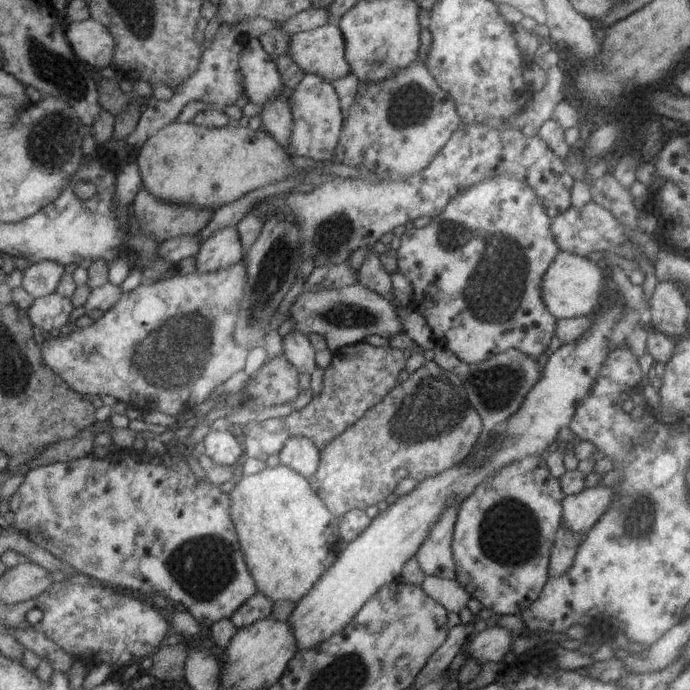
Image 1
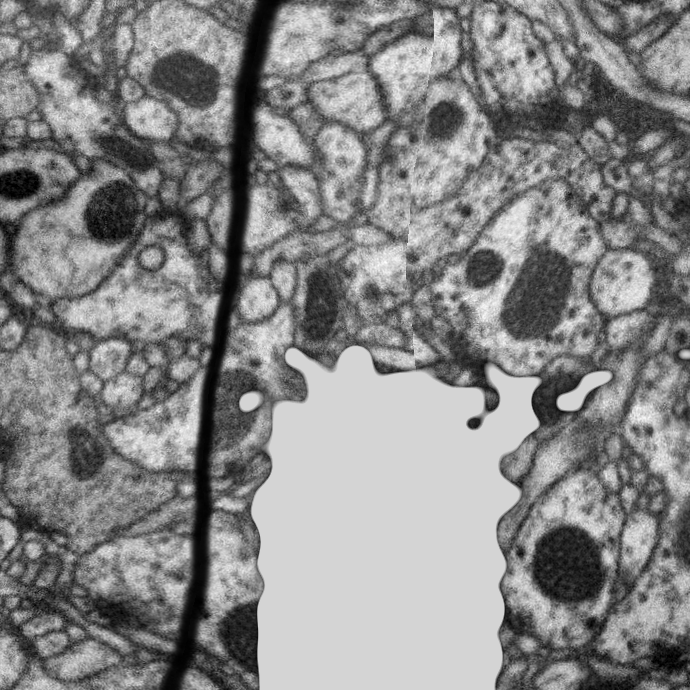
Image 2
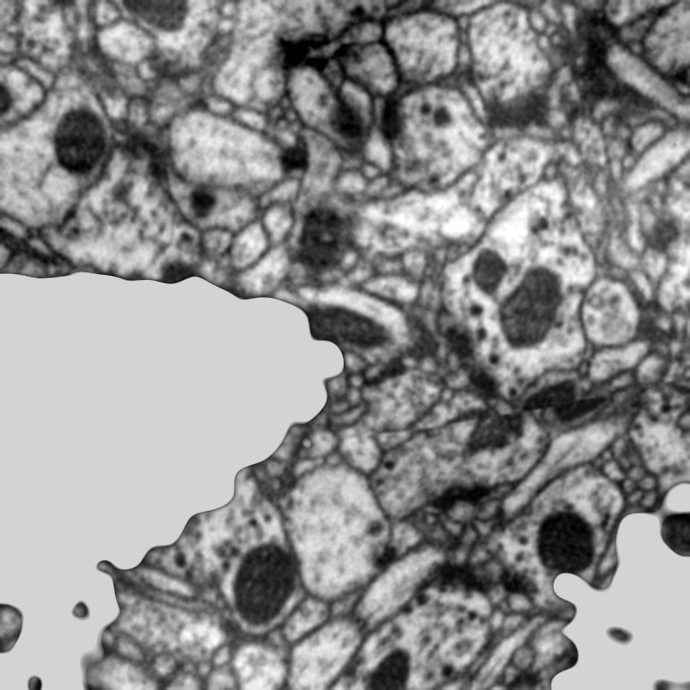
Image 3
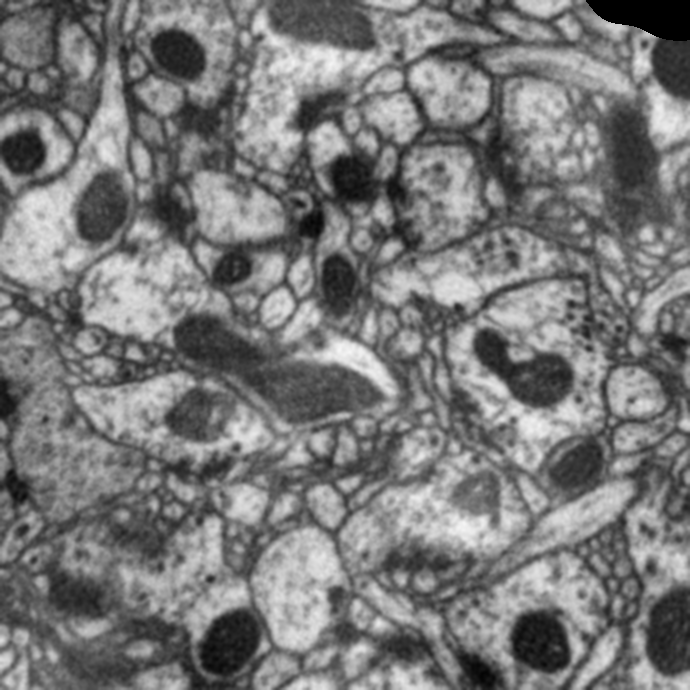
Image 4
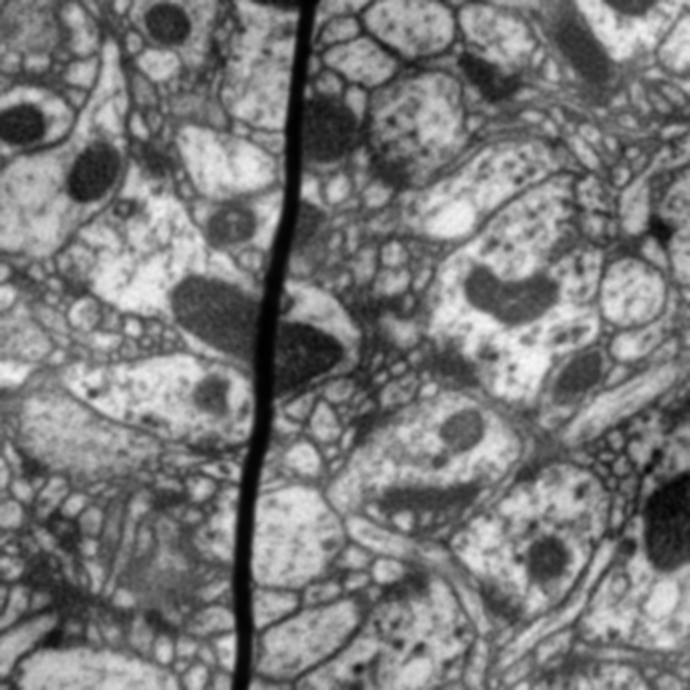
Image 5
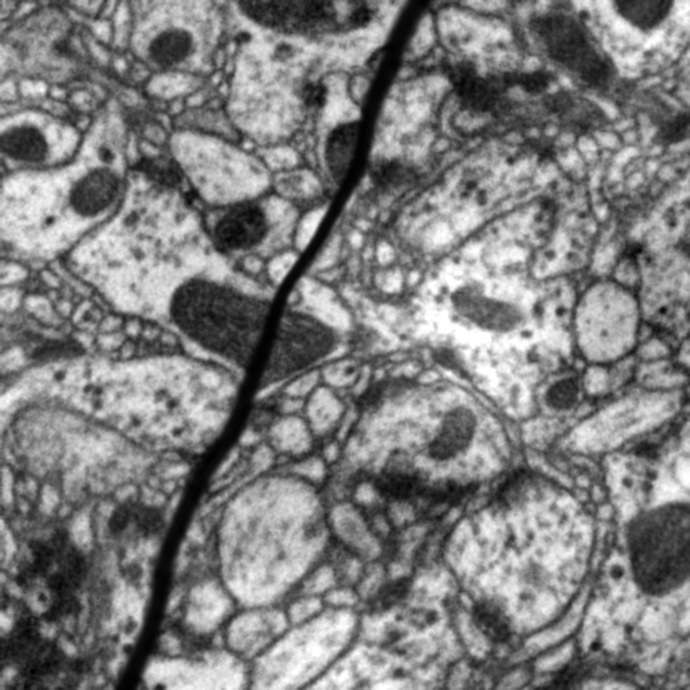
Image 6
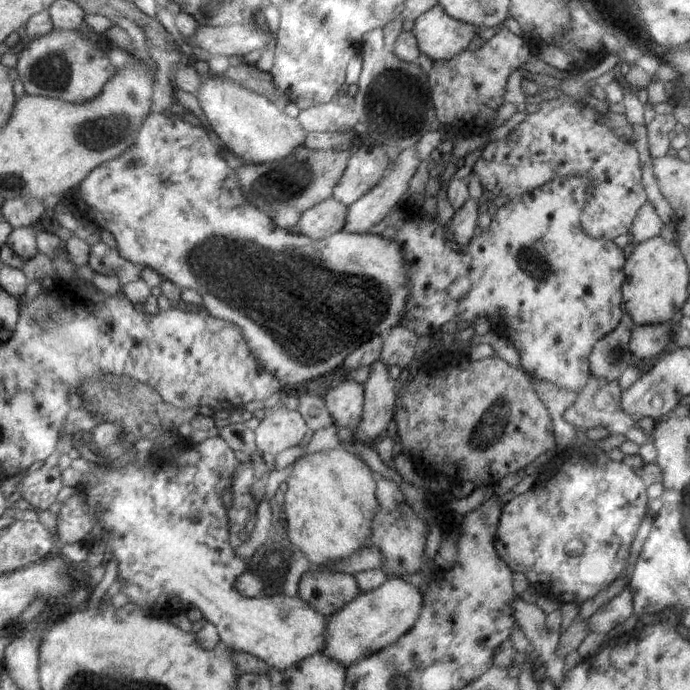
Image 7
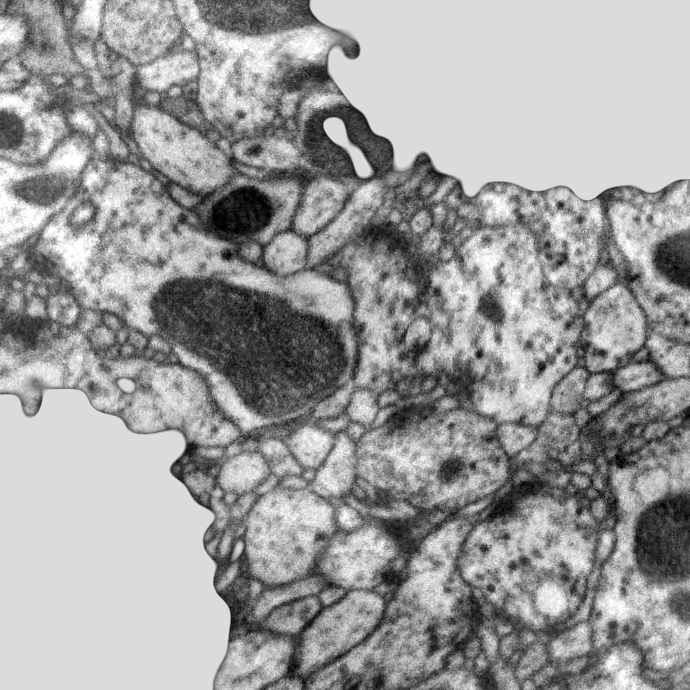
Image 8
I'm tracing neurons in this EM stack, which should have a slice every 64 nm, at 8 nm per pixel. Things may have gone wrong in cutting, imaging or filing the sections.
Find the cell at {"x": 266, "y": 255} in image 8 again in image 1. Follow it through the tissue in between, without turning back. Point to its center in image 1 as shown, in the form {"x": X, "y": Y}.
{"x": 223, "y": 249}

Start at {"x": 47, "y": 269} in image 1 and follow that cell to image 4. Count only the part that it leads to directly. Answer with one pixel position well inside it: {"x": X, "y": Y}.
{"x": 90, "y": 341}

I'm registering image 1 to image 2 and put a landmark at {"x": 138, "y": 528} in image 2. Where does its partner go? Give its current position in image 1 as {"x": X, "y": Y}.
{"x": 61, "y": 451}

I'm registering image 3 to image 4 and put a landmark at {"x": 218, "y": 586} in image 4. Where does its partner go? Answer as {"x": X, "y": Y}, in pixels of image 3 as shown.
{"x": 249, "y": 524}

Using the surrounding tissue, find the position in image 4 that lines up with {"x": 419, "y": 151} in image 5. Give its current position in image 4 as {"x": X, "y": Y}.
{"x": 430, "y": 215}

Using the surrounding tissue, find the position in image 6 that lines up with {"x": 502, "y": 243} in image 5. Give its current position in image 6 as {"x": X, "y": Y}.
{"x": 483, "y": 261}

